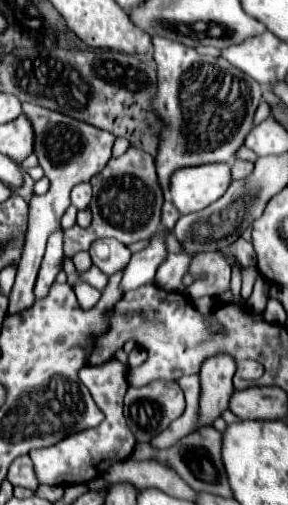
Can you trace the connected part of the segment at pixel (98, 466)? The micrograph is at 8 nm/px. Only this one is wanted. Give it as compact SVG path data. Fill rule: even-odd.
M112 358L100 366L84 366L78 372L82 384L90 390L96 406L104 412L104 420L96 428L88 428L76 434L66 436L54 446L48 448L34 448L30 458L34 462L34 472L40 484L48 486L72 486L72 484L86 484L104 474L104 470L118 460L126 460L134 446L136 438L126 426L124 418L124 394L128 390L128 364Z

